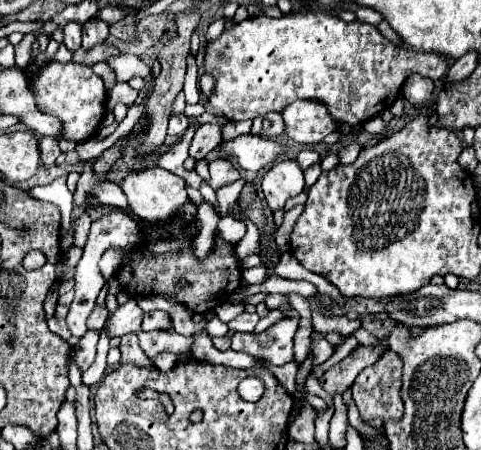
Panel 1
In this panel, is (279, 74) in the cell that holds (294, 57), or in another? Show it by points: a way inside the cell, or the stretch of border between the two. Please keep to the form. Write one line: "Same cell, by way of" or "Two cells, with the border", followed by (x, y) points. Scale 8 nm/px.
Same cell, by way of (286, 64)

